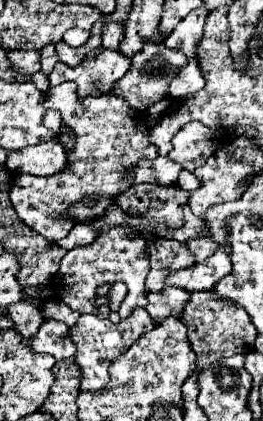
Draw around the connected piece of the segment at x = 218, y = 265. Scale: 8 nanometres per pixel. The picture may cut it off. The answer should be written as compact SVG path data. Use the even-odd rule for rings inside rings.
M221 248L211 256L207 264L197 264L193 268L181 270L173 274L169 282L175 286L183 286L187 292L191 290L211 290L213 284L217 284L225 274L231 272L231 260L229 260L229 250Z

